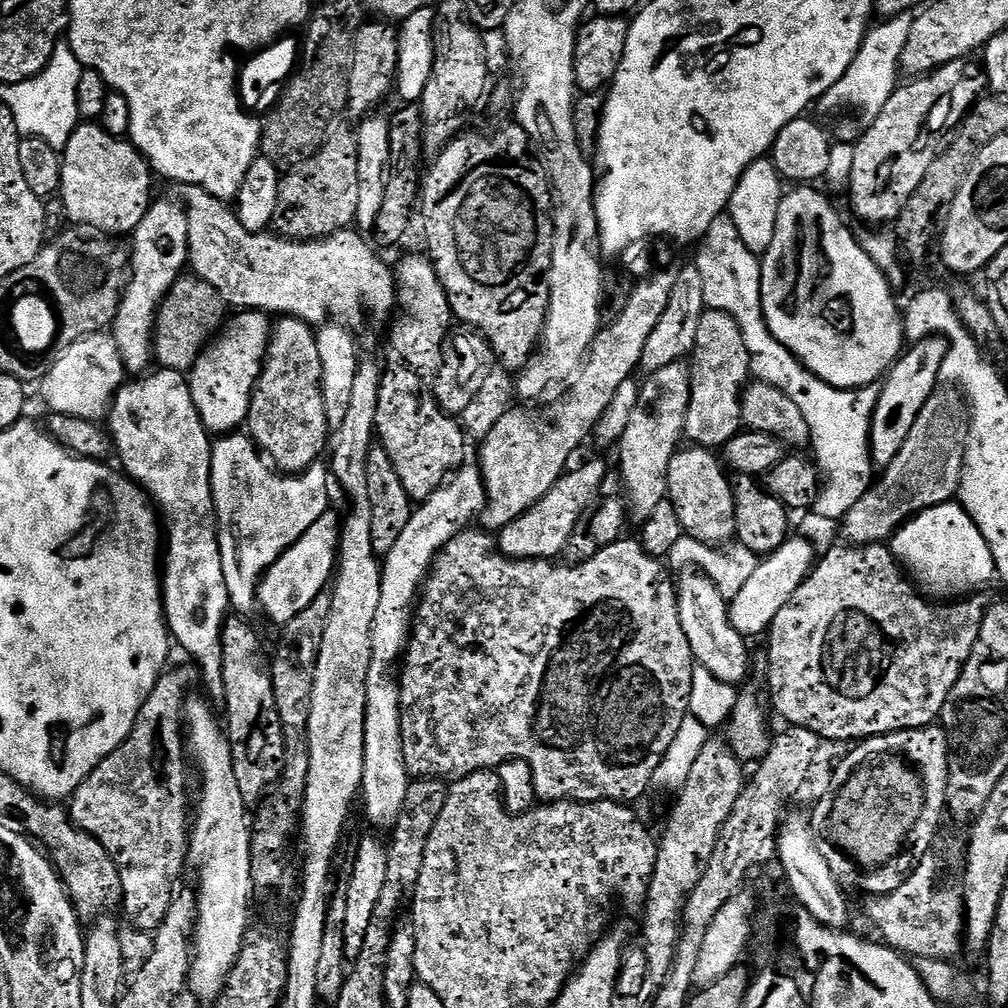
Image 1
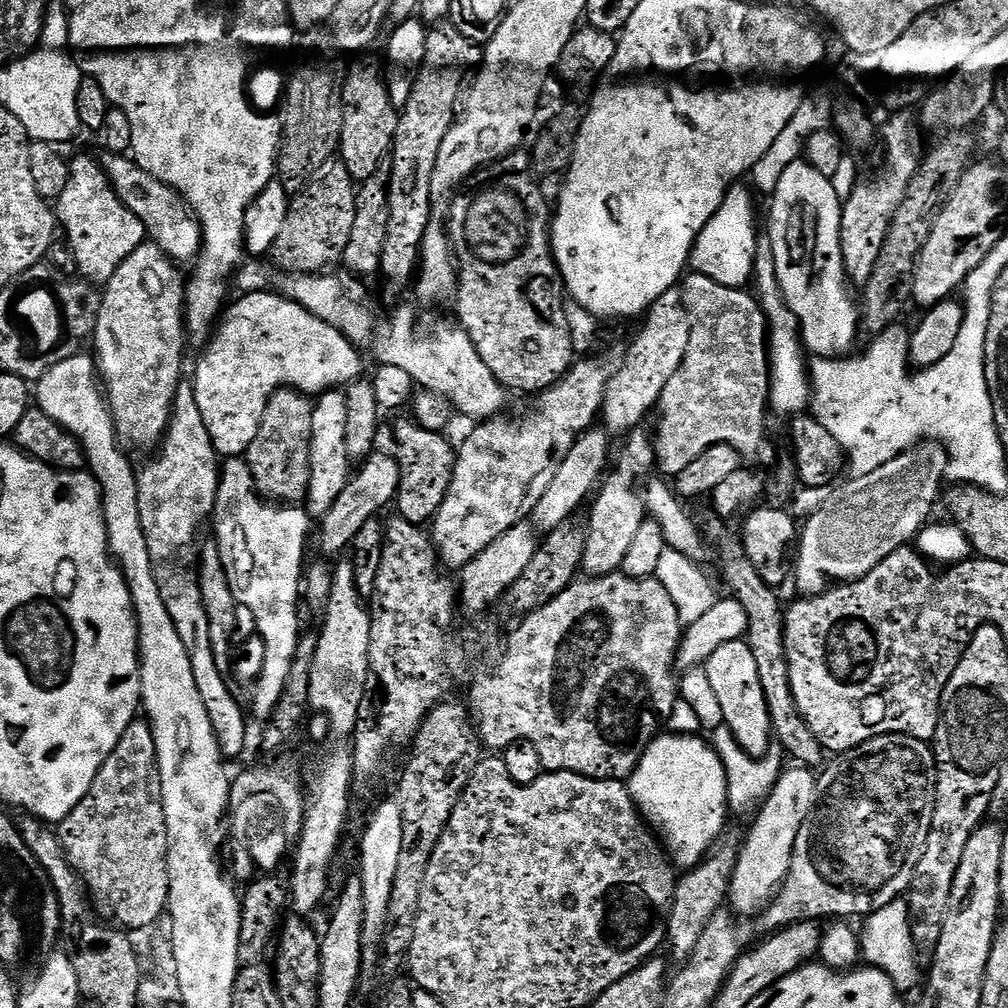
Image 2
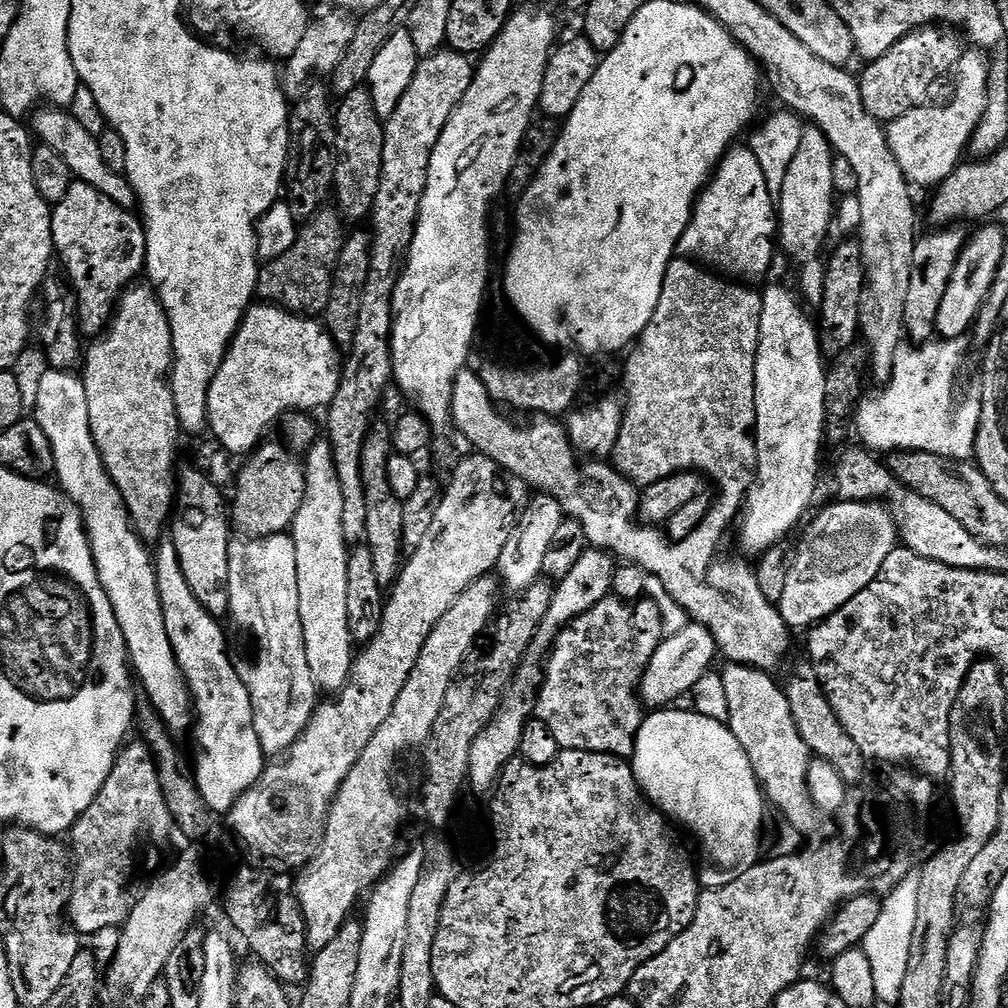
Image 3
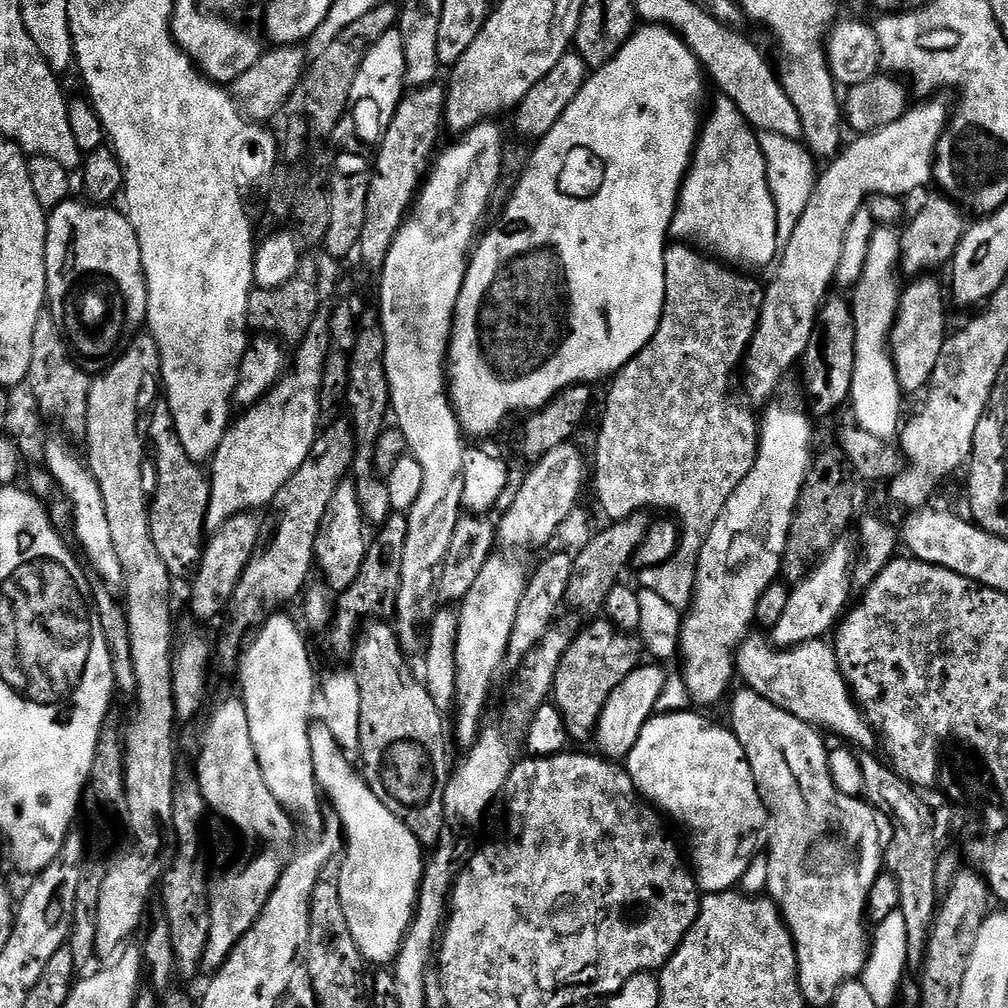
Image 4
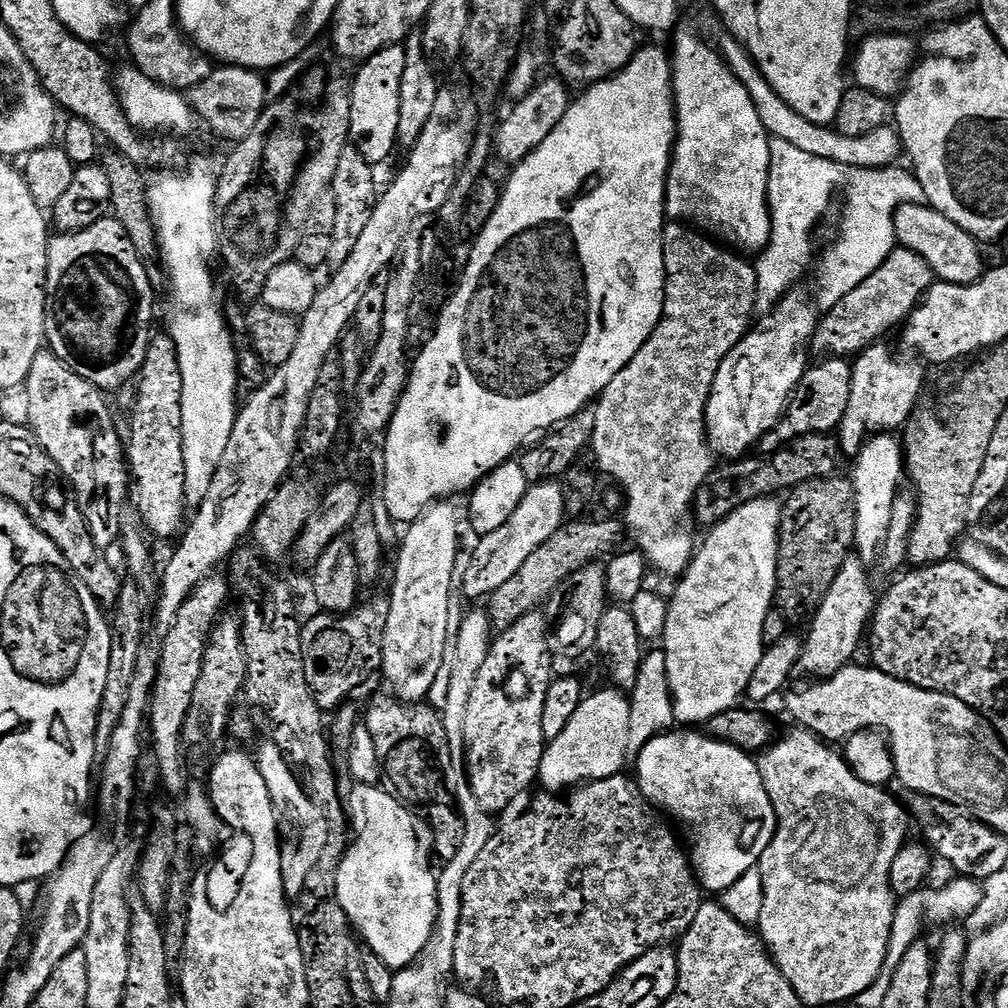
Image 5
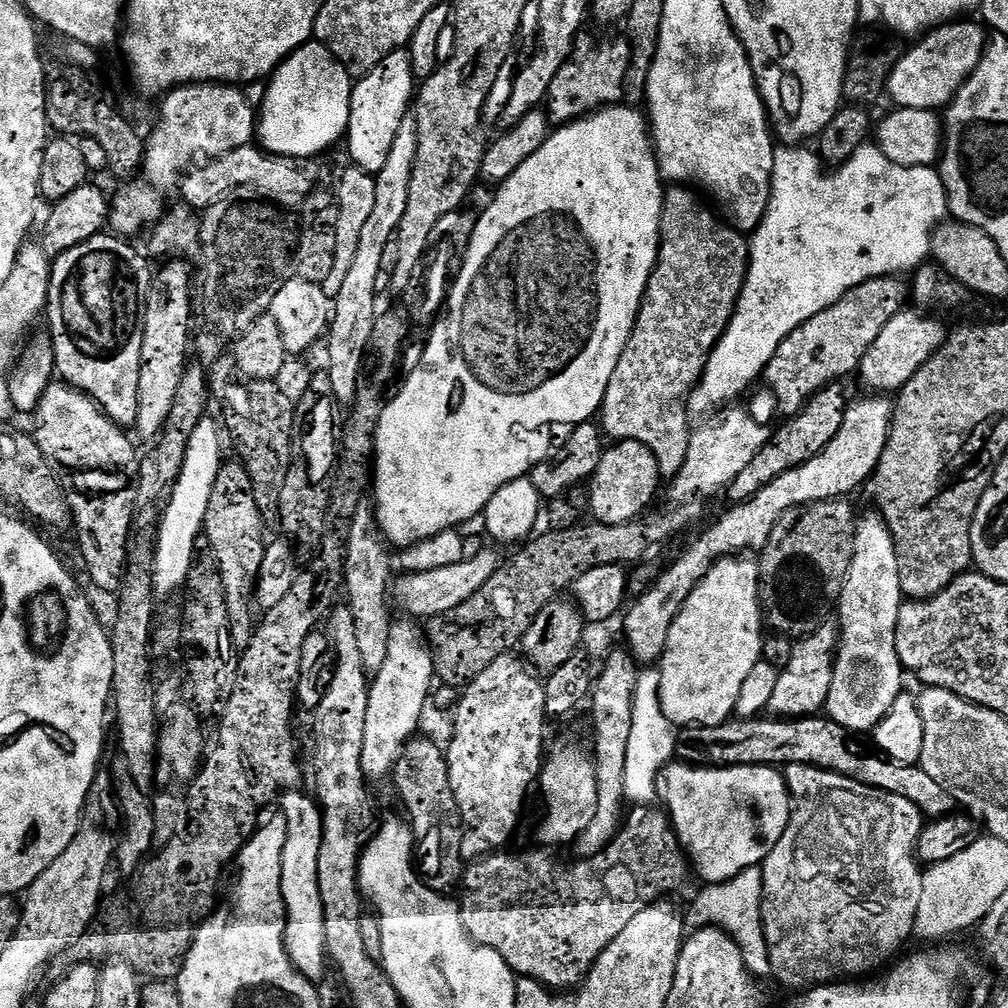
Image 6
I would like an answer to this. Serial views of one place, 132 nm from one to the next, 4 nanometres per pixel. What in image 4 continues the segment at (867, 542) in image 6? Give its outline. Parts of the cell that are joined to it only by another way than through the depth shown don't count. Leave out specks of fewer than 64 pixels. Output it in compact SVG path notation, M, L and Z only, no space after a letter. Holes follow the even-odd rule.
M880 226L875 229L870 238L870 246L866 254L866 266L860 275L860 281L851 289L850 303L854 314L854 382L850 386L851 419L857 428L874 434L889 442L895 441L902 431L902 418L906 393L900 388L900 379L896 366L892 361L892 331L900 305L902 291L902 276L898 271L900 266L901 233L892 226Z

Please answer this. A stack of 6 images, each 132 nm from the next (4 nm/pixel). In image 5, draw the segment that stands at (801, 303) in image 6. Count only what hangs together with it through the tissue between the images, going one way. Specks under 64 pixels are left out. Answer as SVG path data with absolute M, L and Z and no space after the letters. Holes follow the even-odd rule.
M771 138L768 141L770 146L770 170L768 171L768 211L772 214L772 233L764 251L759 253L755 261L756 270L756 312L763 314L771 312L773 308L787 292L792 291L801 283L804 271L812 260L812 231L820 224L824 211L832 204L832 195L836 188L844 188L844 217L840 220L840 237L836 245L825 254L820 260L820 273L816 276L816 292L814 300L821 309L827 310L854 286L858 286L886 258L897 248L896 235L894 234L894 214L903 204L919 204L924 200L922 186L916 181L915 175L907 167L893 166L890 168L847 168L841 164L821 162L803 150L797 150L790 146L790 142L782 142L782 138Z

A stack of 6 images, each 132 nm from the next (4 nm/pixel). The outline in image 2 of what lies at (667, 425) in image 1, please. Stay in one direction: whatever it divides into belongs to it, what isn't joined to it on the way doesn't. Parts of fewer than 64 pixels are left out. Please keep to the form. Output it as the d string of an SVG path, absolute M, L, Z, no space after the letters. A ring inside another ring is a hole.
M643 427L633 428L627 433L624 449L620 452L620 465L612 477L603 481L602 487L591 501L592 514L586 523L587 542L584 547L583 571L589 577L609 576L611 572L623 569L626 554L638 530L646 519L645 497L641 489L636 489L640 476L647 477L648 471L656 464L656 449L651 435L644 433ZM609 479L609 480L608 480ZM608 480L608 481L607 481ZM604 488L604 489L603 489ZM601 491L601 492L600 492ZM600 492L600 493L599 493ZM596 500L596 501L595 501ZM588 571L588 572L587 572Z

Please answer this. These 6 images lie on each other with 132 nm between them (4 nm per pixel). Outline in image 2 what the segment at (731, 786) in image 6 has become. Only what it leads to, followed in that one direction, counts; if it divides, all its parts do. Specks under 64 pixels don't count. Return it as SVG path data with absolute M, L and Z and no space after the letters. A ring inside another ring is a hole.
M661 734L652 741L638 766L628 777L626 783L636 809L645 821L658 833L671 863L677 869L697 868L700 861L708 855L710 849L721 839L724 823L730 817L727 792L727 772L713 745L699 735Z

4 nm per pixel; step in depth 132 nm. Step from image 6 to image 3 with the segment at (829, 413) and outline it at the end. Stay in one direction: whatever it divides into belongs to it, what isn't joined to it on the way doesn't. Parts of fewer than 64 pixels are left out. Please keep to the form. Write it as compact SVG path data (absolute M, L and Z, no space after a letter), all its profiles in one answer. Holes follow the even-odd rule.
M844 238L832 252L832 257L827 257L824 266L824 285L822 286L822 298L818 305L820 320L816 324L816 333L820 335L820 351L825 357L835 358L842 354L850 345L857 343L860 336L860 303L862 302L862 290L864 289L864 267L862 266L862 254L859 243L855 239Z

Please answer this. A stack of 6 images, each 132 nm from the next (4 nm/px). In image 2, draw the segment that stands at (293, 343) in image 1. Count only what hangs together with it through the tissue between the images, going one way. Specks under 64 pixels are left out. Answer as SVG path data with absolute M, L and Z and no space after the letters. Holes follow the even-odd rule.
M279 388L269 400L261 426L250 443L246 459L256 491L269 502L296 506L307 497L310 486L310 440L313 401L295 388Z

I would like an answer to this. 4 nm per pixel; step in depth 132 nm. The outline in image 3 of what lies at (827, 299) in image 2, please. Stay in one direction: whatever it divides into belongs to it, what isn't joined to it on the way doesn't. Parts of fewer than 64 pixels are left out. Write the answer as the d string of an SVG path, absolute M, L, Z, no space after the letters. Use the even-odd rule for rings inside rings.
M815 126L805 127L802 142L798 142L798 154L786 170L782 190L778 197L778 244L794 263L800 264L800 288L798 292L812 306L819 305L824 285L825 261L819 260L820 247L828 236L828 228L834 224L834 160L832 143Z

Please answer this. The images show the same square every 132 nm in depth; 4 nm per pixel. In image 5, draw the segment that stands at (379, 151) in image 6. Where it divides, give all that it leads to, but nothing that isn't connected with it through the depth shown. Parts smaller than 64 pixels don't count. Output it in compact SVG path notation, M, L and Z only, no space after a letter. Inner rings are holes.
M403 47L383 48L378 54L359 65L360 73L352 80L352 105L350 106L350 133L355 147L366 158L366 162L379 166L392 151L397 151L396 135L398 134L398 94L402 90L402 70L406 70L406 54Z

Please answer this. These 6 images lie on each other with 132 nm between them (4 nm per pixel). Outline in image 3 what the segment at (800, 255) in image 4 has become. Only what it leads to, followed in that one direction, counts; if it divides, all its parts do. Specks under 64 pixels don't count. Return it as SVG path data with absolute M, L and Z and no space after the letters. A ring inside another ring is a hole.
M968 51L956 63L956 85L952 88L952 101L945 108L921 106L887 125L888 145L909 185L921 184L931 189L942 183L962 163L960 155L971 145L974 130L982 122L982 114L986 114L990 60L983 51Z

